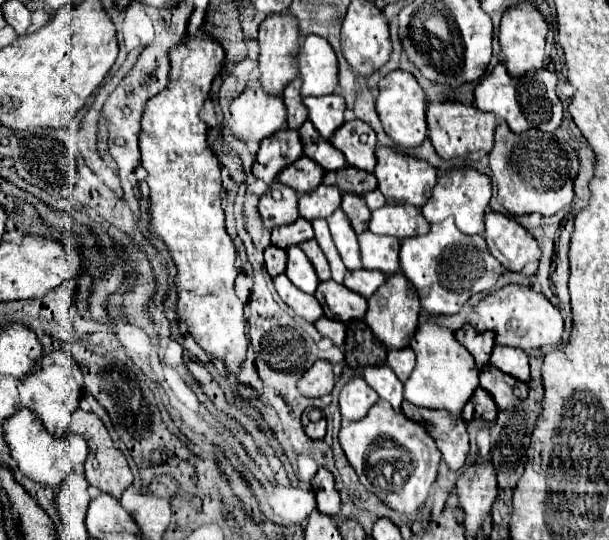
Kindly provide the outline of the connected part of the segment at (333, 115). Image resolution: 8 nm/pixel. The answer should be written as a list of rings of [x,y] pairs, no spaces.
[[[322,95],[322,97],[304,97],[304,105],[310,111],[310,121],[326,139],[344,123],[346,103],[340,95]]]

